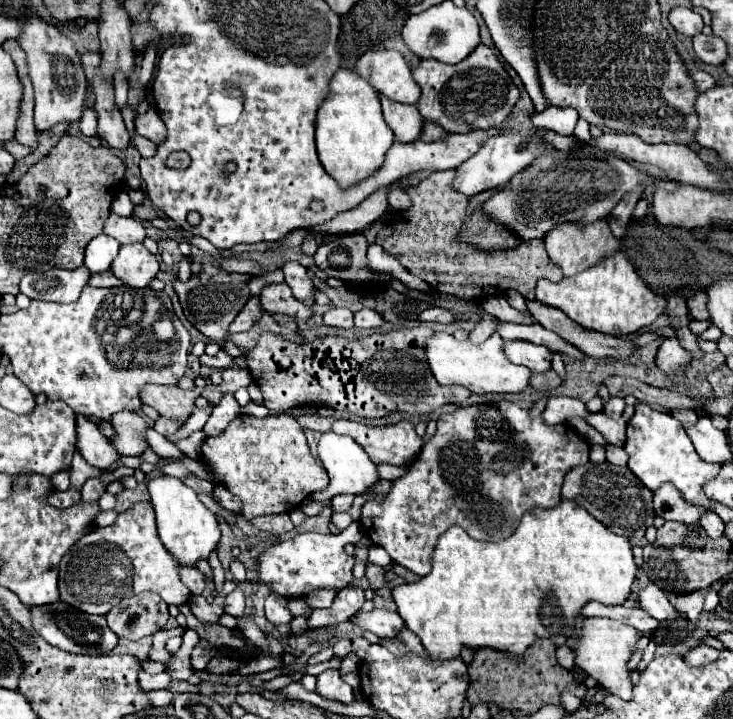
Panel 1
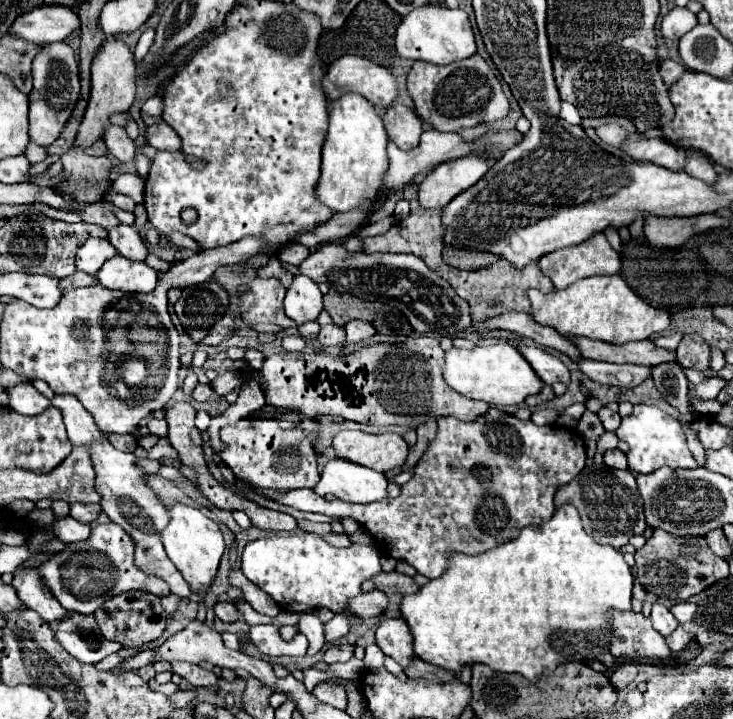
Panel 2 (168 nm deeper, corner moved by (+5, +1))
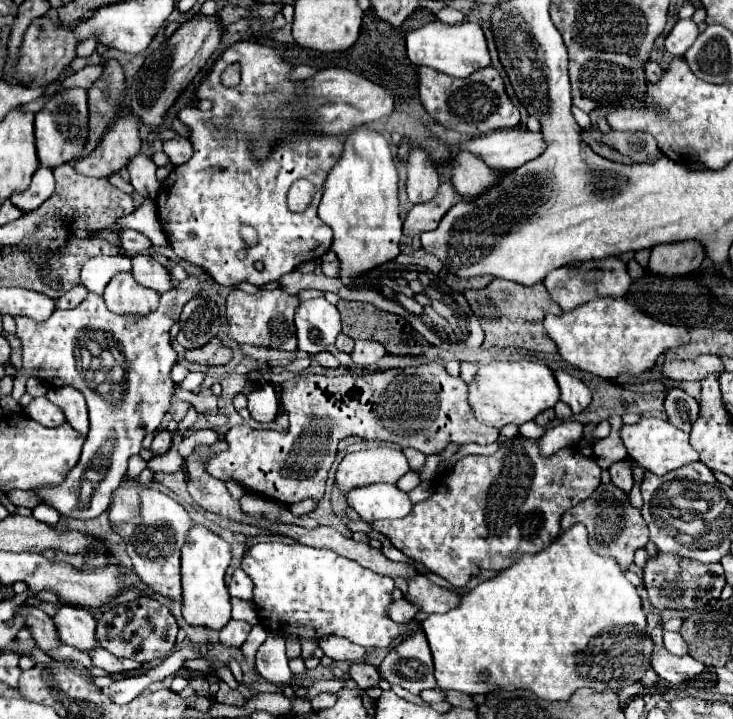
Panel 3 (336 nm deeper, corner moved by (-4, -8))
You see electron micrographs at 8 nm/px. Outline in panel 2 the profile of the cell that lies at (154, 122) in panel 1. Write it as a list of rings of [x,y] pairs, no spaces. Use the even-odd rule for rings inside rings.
[[[165,122],[149,126],[147,132],[145,132],[145,138],[157,150],[171,150],[173,152],[173,150],[179,150],[179,144],[181,144],[177,132],[169,124],[165,124]]]

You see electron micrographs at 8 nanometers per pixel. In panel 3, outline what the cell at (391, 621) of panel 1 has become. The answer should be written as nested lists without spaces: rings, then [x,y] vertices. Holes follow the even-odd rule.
[[[422,631],[410,633],[392,647],[378,669],[388,683],[398,683],[414,695],[436,687],[432,655]]]

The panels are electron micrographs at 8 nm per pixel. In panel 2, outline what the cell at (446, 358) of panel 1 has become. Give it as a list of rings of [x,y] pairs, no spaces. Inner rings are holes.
[[[499,342],[495,346],[475,346],[471,350],[451,348],[449,352],[445,352],[443,376],[453,390],[461,392],[461,396],[469,396],[471,400],[483,400],[489,406],[497,408],[523,404],[527,396],[539,394],[543,388],[543,380],[535,376],[535,370],[509,342]]]

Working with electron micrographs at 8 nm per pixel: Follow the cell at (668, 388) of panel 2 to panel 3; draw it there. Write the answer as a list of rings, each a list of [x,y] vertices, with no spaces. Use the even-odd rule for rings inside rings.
[[[670,389],[666,393],[664,407],[668,413],[668,421],[676,425],[678,429],[684,429],[686,433],[692,429],[700,413],[700,405],[690,395],[686,395],[682,389]]]

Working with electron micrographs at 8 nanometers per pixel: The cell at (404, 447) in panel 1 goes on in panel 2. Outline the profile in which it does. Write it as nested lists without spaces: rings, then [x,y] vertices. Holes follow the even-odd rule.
[[[343,430],[333,438],[335,456],[355,464],[389,472],[405,464],[407,444],[399,434],[365,434],[359,430]]]

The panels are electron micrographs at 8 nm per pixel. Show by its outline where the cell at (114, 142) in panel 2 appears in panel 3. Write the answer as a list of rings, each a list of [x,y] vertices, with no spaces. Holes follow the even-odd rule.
[[[138,153],[128,161],[126,169],[130,173],[130,183],[132,183],[134,191],[140,193],[144,199],[148,199],[148,197],[156,199],[160,183],[156,181],[156,165],[154,165],[154,161],[148,155]]]

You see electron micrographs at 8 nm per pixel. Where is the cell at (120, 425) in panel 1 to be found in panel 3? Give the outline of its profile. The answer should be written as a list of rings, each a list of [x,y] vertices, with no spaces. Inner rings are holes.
[[[174,420],[169,422],[167,429],[174,433],[174,443],[172,443],[168,453],[152,457],[148,461],[148,469],[162,471],[162,473],[178,473],[184,467],[184,459],[178,455],[178,443],[180,443],[182,436],[177,433],[178,423]]]

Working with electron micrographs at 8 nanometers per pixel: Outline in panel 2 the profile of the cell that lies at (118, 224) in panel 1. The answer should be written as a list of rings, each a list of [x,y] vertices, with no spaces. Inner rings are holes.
[[[121,224],[119,228],[109,230],[109,242],[117,248],[117,252],[129,260],[135,262],[143,262],[147,258],[147,246],[141,240],[139,232],[133,226],[125,226]]]

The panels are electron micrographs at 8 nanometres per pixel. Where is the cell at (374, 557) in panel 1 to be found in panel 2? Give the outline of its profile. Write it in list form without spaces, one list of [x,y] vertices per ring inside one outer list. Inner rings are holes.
[[[303,532],[293,536],[263,536],[247,542],[241,554],[241,570],[285,612],[327,608],[333,614],[347,614],[351,626],[357,626],[361,618],[349,610],[347,602],[361,594],[361,584],[365,580],[381,572],[381,564],[375,546],[351,544],[349,548],[335,548],[323,538]]]

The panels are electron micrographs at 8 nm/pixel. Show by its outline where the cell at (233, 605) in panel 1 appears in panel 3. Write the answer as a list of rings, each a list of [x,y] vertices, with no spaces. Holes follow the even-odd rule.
[[[230,619],[222,629],[220,629],[220,643],[224,645],[234,645],[234,647],[240,647],[248,633],[250,633],[252,625],[246,623],[246,621],[236,621],[236,619]]]

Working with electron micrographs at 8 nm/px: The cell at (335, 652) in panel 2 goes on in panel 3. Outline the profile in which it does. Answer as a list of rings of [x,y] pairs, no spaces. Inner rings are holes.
[[[354,661],[354,663],[350,663],[348,675],[350,675],[362,689],[372,687],[372,685],[378,685],[378,681],[380,681],[378,669],[372,667],[372,665],[368,665],[368,663],[364,663],[364,661]]]

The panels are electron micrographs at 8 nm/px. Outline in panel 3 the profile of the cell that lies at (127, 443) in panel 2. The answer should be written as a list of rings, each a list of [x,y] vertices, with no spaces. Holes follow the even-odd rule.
[[[132,455],[128,461],[128,475],[138,477],[146,469],[146,461],[140,455]]]

